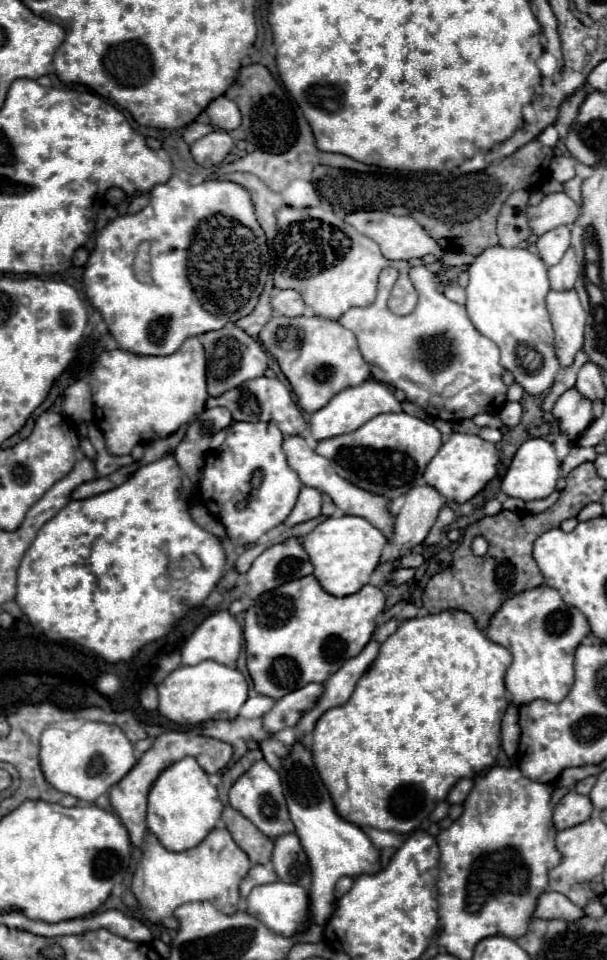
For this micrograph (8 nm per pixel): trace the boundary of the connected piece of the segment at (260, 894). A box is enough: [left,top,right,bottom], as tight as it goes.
[245,881,309,937]

